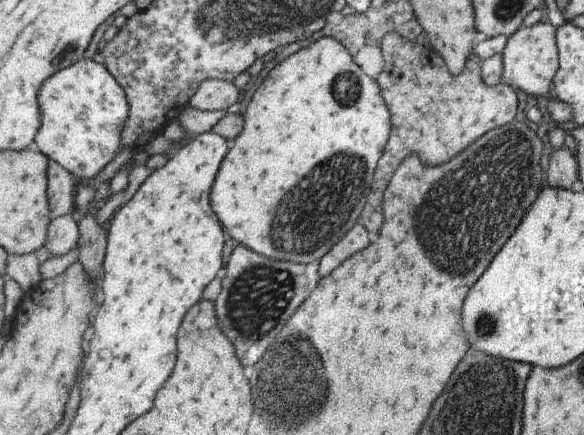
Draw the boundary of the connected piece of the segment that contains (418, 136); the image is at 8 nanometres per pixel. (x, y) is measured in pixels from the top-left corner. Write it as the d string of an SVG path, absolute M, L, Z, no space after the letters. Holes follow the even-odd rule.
M396 31L382 39L386 69L378 75L377 82L381 84L382 95L385 96L392 117L392 133L375 173L372 193L368 199L370 207L362 213L362 223L366 223L370 233L380 233L384 225L384 191L408 155L422 155L430 167L444 165L494 127L514 122L520 107L520 99L511 84L490 86L485 83L481 71L483 60L475 52L470 55L465 70L460 75L454 75L439 52L427 40L426 43L428 47L431 46L430 49L416 45L414 41L406 41ZM408 129L410 135L404 137L402 131Z

